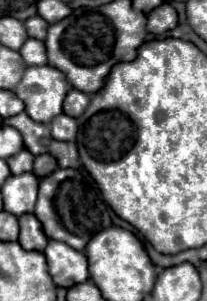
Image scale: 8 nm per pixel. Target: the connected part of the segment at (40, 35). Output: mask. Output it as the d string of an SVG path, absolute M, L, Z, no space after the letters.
M32 16L32 18L28 18L24 24L26 24L26 30L28 30L28 36L30 36L30 38L44 40L44 34L46 34L46 28L48 28L48 22L44 22L44 18Z

